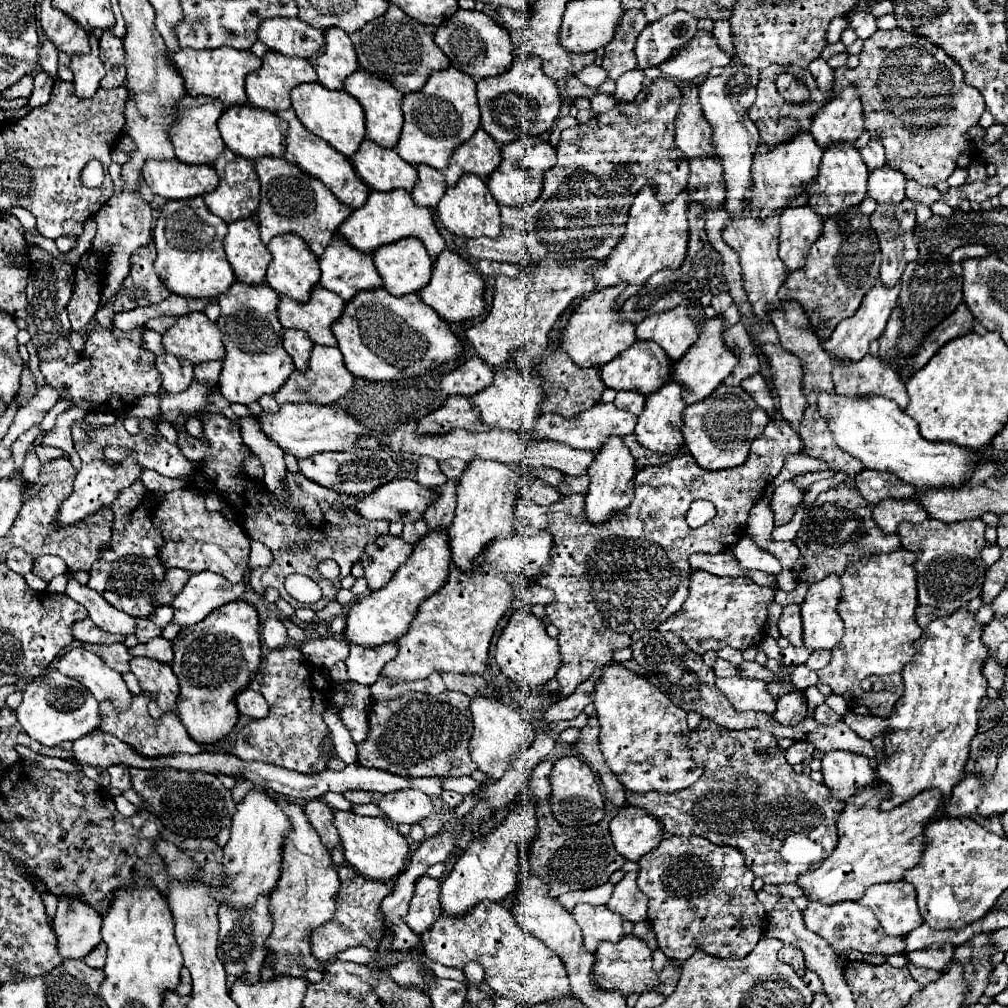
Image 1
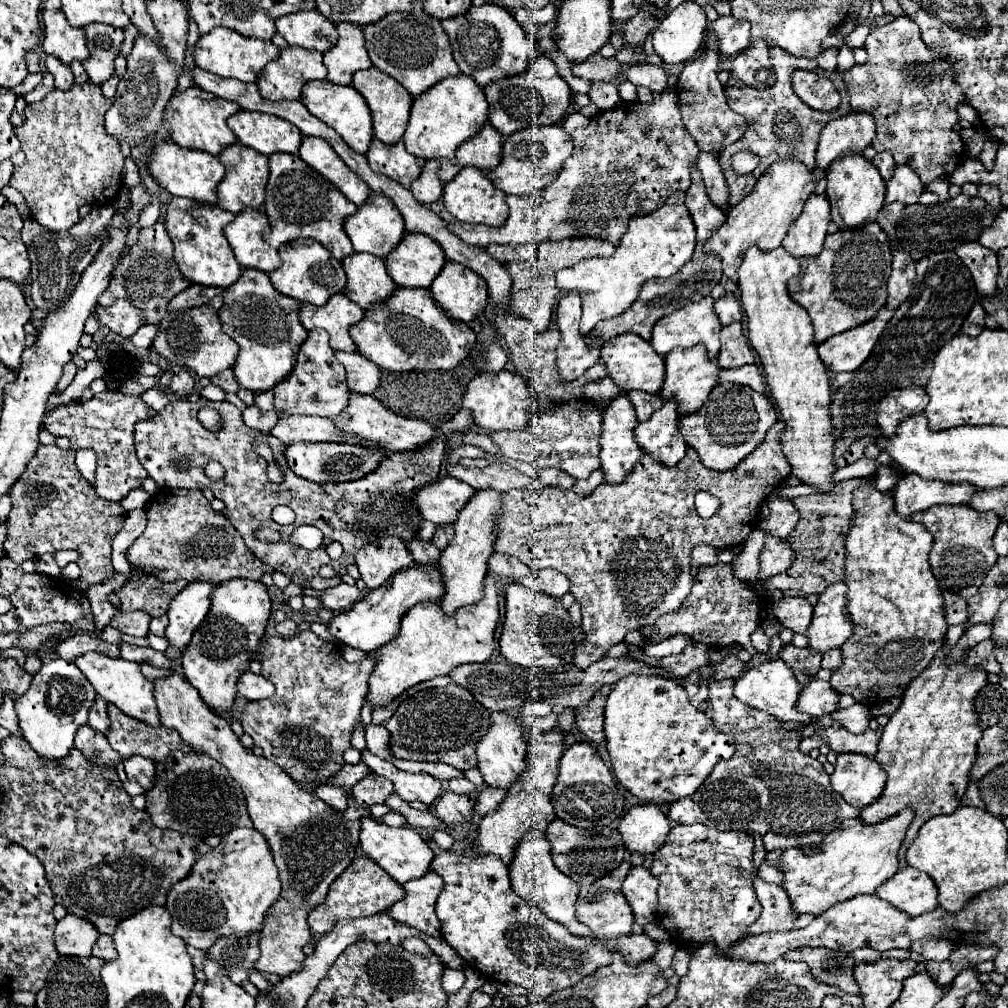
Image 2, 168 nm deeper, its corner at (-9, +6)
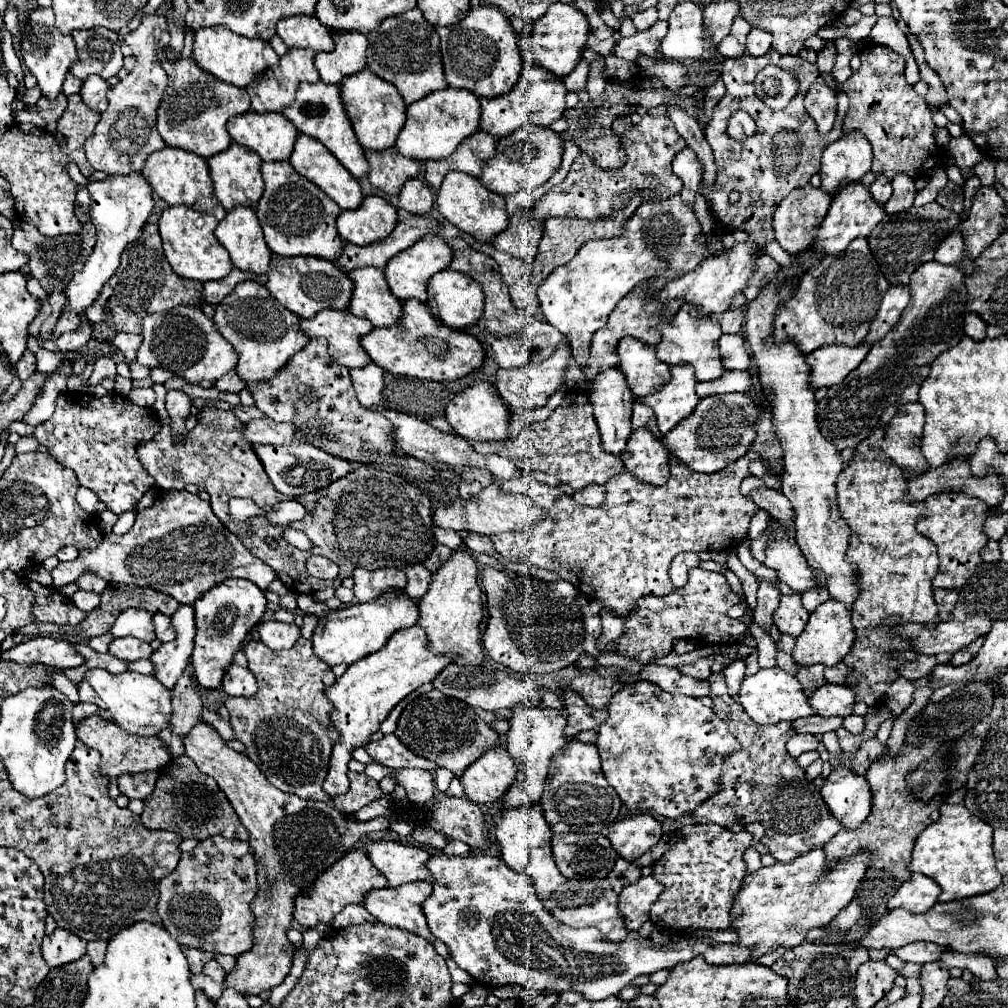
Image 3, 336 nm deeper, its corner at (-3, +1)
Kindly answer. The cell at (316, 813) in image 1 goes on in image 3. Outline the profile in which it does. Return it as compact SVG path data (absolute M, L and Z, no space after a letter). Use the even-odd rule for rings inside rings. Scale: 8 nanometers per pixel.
M412 625L408 629L398 629L388 643L368 657L352 663L338 681L326 689L328 699L334 703L332 719L334 727L342 733L342 741L334 745L328 777L324 781L324 793L332 799L338 797L338 793L346 793L350 787L348 783L348 761L352 759L354 747L364 747L370 741L370 735L378 731L380 721L388 717L388 713L412 691L416 691L420 685L430 683L438 677L438 673L454 663L454 657L450 655L436 655L428 649L428 637L426 631L420 625Z

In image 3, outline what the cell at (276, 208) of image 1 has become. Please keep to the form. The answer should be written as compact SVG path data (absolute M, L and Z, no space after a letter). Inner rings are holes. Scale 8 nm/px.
M288 161L262 163L262 175L264 175L266 191L258 201L256 215L264 229L264 237L270 251L282 257L314 255L332 261L340 271L346 271L338 261L344 249L344 241L342 237L338 237L336 231L336 217L342 213L338 203L334 203L312 181L298 175Z

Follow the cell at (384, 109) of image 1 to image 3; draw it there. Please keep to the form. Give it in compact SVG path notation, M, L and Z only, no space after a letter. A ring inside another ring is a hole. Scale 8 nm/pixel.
M366 67L364 71L342 79L340 93L342 93L346 113L352 121L352 127L356 131L360 145L366 149L374 149L374 151L394 147L398 133L404 127L404 119L406 119L406 103L402 101L402 95L398 93L396 87L382 81L378 75L374 75Z

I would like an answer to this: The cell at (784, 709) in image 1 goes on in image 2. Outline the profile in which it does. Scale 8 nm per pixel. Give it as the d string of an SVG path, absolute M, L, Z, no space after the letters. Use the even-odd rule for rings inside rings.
M812 680L800 694L800 700L798 700L798 706L802 712L808 712L812 718L822 718L824 714L832 714L836 708L838 708L838 702L840 702L840 692L826 680Z

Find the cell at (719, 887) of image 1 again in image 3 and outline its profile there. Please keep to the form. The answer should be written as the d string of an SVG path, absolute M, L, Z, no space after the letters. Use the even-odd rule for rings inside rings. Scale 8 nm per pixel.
M686 825L666 833L674 843L652 865L652 875L664 885L662 895L650 911L650 919L664 931L714 929L722 931L732 925L732 903L746 875L742 855L752 843L752 833L732 833L720 825Z

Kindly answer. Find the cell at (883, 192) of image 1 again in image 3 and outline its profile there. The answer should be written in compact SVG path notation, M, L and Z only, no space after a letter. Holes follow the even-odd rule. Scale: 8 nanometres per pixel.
M896 175L892 179L892 187L894 187L894 193L892 197L886 201L886 211L888 213L900 213L900 211L906 211L912 207L914 203L914 197L916 197L916 187L914 187L914 179L908 177L908 175Z

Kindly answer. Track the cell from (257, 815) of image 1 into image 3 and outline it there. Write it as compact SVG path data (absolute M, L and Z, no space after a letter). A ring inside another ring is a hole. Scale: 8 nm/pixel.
M210 837L200 841L194 851L182 853L178 867L160 881L160 901L158 901L158 915L162 919L164 929L180 943L208 953L220 955L242 955L252 945L252 931L254 931L254 915L252 915L252 901L256 897L258 861L254 851L246 841L234 841L224 837Z

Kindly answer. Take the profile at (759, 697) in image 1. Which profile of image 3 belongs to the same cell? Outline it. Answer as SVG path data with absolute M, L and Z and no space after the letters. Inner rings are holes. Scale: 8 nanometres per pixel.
M780 667L760 669L756 675L744 677L738 693L738 703L760 725L776 725L780 721L796 721L800 717L814 715L814 709L808 705L808 697L804 695L798 679L788 675Z

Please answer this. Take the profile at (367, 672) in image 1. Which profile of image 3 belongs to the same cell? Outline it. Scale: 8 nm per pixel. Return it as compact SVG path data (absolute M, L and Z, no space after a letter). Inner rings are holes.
M300 637L296 645L288 651L272 651L260 641L250 641L244 645L244 655L248 659L248 669L256 675L258 693L254 697L228 697L226 707L230 711L230 725L236 733L236 739L246 745L246 755L258 765L258 769L268 777L272 785L286 793L294 793L302 799L326 801L332 799L322 791L322 783L328 775L330 753L332 747L340 741L340 733L334 731L332 725L332 709L330 699L326 697L326 687L336 683L336 675L332 667L328 667L322 659L318 659L312 651L312 641Z

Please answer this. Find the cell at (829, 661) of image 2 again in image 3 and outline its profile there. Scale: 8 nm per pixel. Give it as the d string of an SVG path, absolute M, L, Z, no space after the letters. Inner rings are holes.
M834 665L834 669L830 669L830 667L826 667L824 669L824 679L828 681L828 683L838 683L838 685L844 685L844 681L846 681L846 675L848 675L848 667L846 665Z

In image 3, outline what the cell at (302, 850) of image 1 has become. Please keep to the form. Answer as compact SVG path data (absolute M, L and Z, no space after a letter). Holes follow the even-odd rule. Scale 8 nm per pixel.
M206 721L196 723L190 729L190 733L186 737L182 737L182 743L186 745L186 755L198 765L198 769L202 773L214 777L218 781L220 789L230 799L230 803L232 803L234 811L238 813L242 825L250 833L248 843L254 849L258 865L266 871L266 875L272 881L270 885L260 885L258 887L258 895L256 895L256 899L252 903L254 917L256 917L254 947L248 953L242 953L236 959L236 967L226 977L226 987L232 987L232 989L240 991L242 995L246 995L246 993L258 995L258 993L262 993L266 989L274 989L276 985L280 985L284 981L284 977L290 973L292 959L294 959L294 949L292 949L286 933L292 927L292 919L294 919L292 915L294 915L294 901L296 901L296 897L302 895L302 891L306 887L310 887L318 879L320 873L324 873L328 867L332 867L336 861L340 861L340 857L350 853L364 835L378 835L378 833L388 831L388 817L376 817L372 821L346 821L344 813L340 813L332 803L306 801L306 799L300 799L294 793L280 791L278 787L270 785L270 781L266 781L266 777L254 765L254 761L250 761L250 757L230 749L228 743L218 735L218 731L210 723L206 723ZM304 809L306 809L304 817L294 817L294 815L302 813Z

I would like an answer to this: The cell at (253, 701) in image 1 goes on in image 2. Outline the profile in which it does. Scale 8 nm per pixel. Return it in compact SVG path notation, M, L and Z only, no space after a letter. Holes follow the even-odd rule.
M250 670L244 672L238 678L238 692L246 698L246 700L262 700L272 696L274 692L274 684L270 680L266 680L260 674L252 674Z

